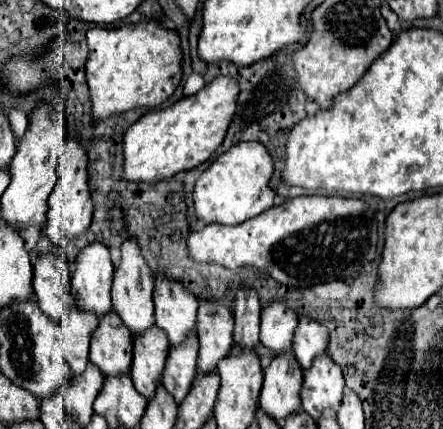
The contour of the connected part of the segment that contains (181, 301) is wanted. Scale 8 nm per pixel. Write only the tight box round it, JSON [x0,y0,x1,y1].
[154,277,198,345]

